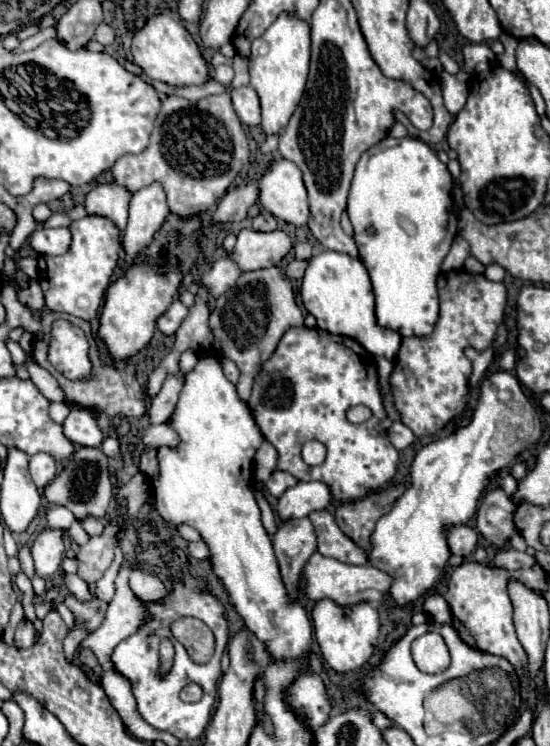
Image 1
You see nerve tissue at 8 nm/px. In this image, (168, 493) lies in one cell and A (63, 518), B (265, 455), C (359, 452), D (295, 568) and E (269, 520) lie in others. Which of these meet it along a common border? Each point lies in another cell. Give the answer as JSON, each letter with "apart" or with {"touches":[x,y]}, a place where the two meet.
{"A":"apart","B":{"touches":[252,463]},"C":{"touches":[255,421]},"D":{"touches":[279,570]},"E":{"touches":[260,512]}}

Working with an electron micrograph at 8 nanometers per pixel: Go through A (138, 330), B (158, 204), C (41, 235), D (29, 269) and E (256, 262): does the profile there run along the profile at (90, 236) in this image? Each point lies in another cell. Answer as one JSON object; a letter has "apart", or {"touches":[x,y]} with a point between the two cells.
{"A":{"touches":[104,293]},"B":{"touches":[120,243]},"C":{"touches":[62,253]},"D":{"touches":[37,268]},"E":"apart"}

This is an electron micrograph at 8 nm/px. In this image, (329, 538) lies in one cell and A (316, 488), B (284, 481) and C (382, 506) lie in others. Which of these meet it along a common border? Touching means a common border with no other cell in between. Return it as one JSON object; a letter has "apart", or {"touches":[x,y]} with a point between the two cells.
{"A":{"touches":[317,509]},"B":"apart","C":{"touches":[347,535]}}

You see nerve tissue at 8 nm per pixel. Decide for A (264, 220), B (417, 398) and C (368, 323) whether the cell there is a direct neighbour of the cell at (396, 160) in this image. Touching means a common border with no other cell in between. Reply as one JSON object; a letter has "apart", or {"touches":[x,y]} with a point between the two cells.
{"A":"apart","B":{"touches":[438,313]},"C":{"touches":[374,303]}}

